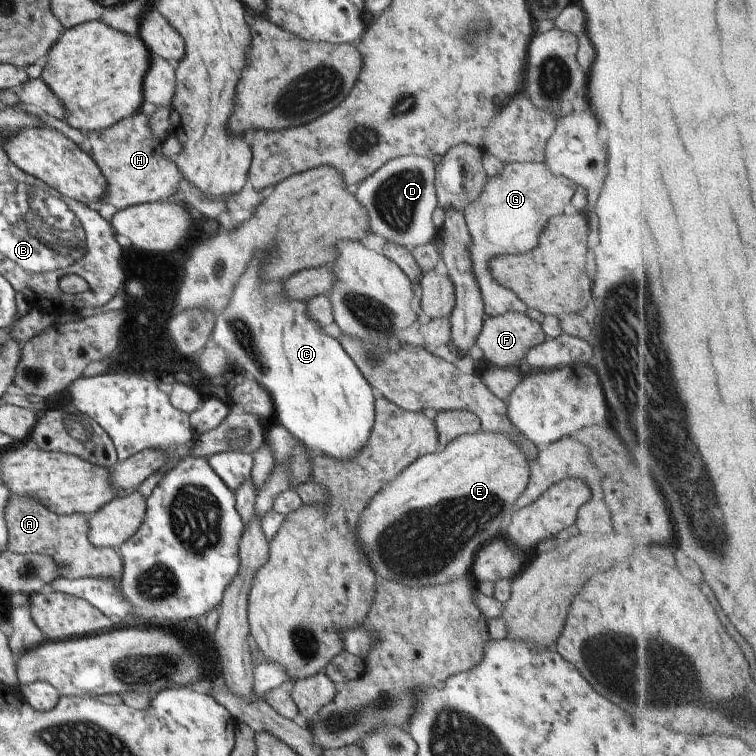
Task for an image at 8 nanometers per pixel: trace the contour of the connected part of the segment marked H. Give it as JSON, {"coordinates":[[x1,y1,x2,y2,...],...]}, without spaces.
{"coordinates":[[140,109,106,130,90,132,89,139,92,158,108,182,106,196,102,199,104,204,120,210,132,205,164,201,176,194,178,188,186,187,174,157,168,158,162,154,164,141,152,132,150,114,144,114]]}

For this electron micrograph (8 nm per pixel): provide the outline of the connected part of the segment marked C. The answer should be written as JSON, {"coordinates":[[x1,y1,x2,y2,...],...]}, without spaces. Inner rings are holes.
{"coordinates":[[252,258,246,272,234,286,230,304,218,313,210,341,220,345,236,365,240,375,250,376,270,394,274,404,274,416,286,430,290,431,310,450,318,450,334,460,356,458,364,444,370,439,374,424,374,397,377,393,369,381,362,376,358,365,348,356,342,344,326,334,320,324,308,318,308,301,290,300,284,296,284,280,262,282,260,270,264,260]]}

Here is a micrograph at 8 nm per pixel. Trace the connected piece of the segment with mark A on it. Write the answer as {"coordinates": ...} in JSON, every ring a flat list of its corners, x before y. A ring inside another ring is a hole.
{"coordinates":[[9,494,4,510,8,531,7,550,21,555,38,553,50,556,58,564,58,574,67,579,108,578,120,588,123,562,119,551,112,547,94,546,88,538,88,516,60,515,48,510,42,502,26,496]]}

